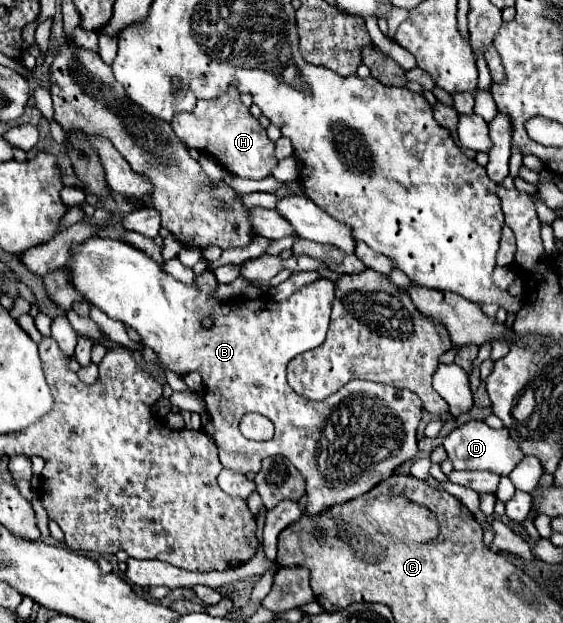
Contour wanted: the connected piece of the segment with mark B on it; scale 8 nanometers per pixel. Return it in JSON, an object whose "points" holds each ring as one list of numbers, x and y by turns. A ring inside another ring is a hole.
{"points":[[92,237,74,249,68,261,68,271,74,287,86,297,88,303,100,307,108,317,118,319,138,331,142,343,156,353,162,371,168,369,176,375,196,371,202,375,206,411,214,425,214,439,218,443,224,469,246,475,248,471,258,473,262,459,268,455,282,455,290,459,306,481,306,515,316,517,324,509,342,505,368,493,380,481,388,479,396,467,414,459,418,453,416,427,422,411,420,399,412,391,354,381,324,401,310,401,300,397,286,383,286,363,308,349,316,349,326,337,334,291,334,283,330,279,316,279,284,301,276,301,268,295,260,295,256,299,214,299,218,281,210,269,194,277,196,287,188,287,162,271,162,267,150,255,138,251,136,247,124,241,100,237],[206,317,212,319,212,327,208,329,202,325],[250,411,256,411,274,423,276,433,270,441,257,442,240,435,238,423,242,415]]}

